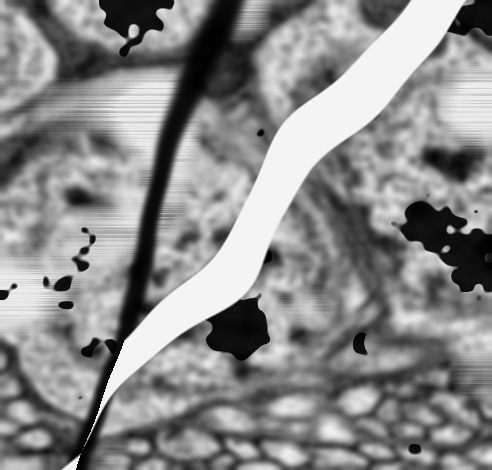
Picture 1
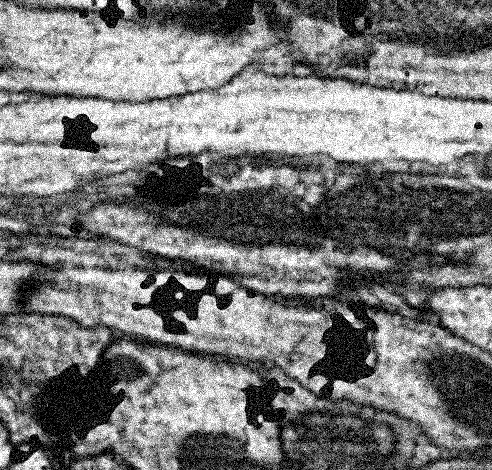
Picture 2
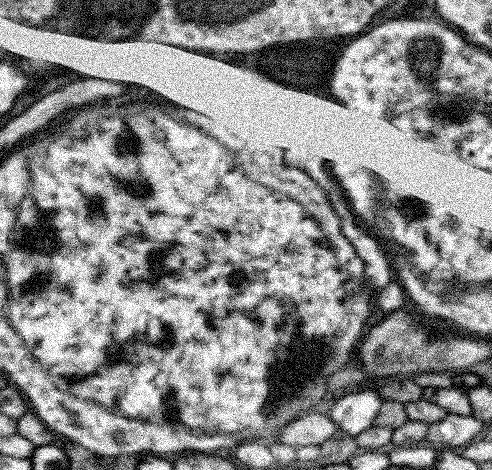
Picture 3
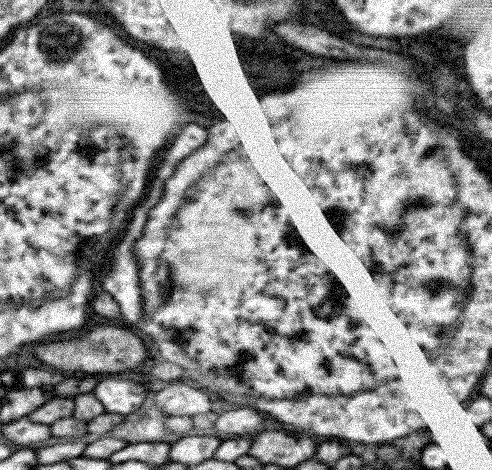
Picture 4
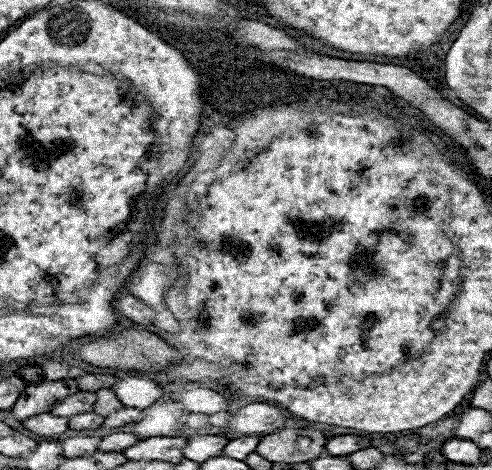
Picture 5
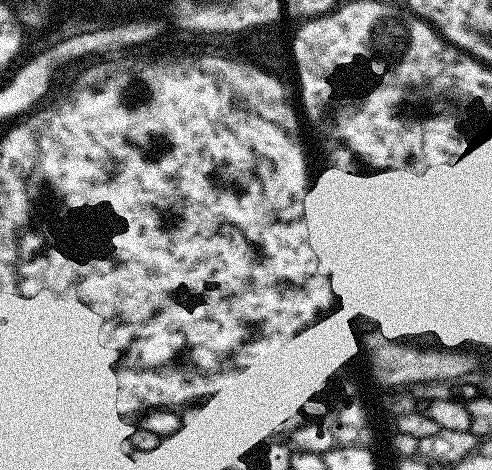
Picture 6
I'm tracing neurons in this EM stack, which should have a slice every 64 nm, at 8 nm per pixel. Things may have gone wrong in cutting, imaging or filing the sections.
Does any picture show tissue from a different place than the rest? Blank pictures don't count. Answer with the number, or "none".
2

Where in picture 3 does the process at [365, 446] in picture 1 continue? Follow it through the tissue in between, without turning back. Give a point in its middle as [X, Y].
[369, 465]

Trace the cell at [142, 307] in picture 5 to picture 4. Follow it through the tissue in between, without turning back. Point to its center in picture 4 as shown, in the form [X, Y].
[104, 307]

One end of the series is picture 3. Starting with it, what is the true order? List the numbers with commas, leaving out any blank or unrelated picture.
3, 6, 4, 1, 5

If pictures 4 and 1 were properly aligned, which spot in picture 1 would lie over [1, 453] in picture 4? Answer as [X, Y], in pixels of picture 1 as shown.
[478, 454]

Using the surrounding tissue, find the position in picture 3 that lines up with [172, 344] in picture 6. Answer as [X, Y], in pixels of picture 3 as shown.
[160, 396]

